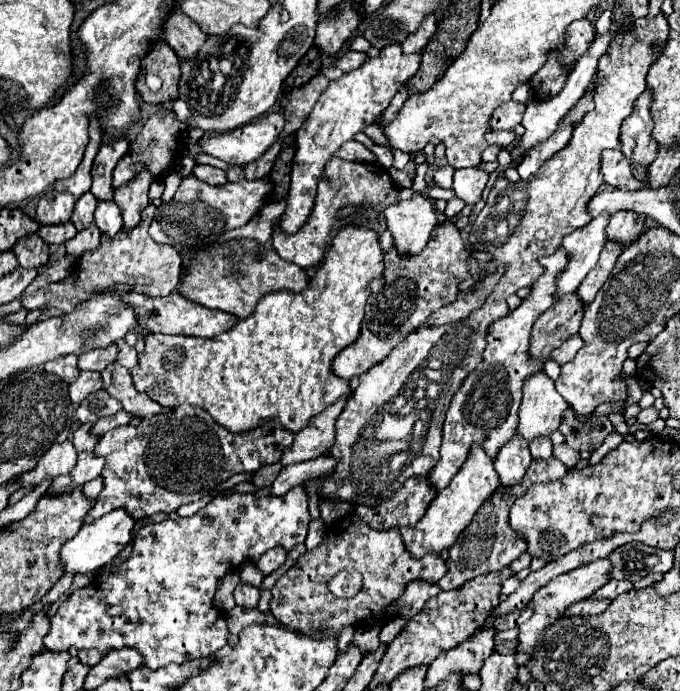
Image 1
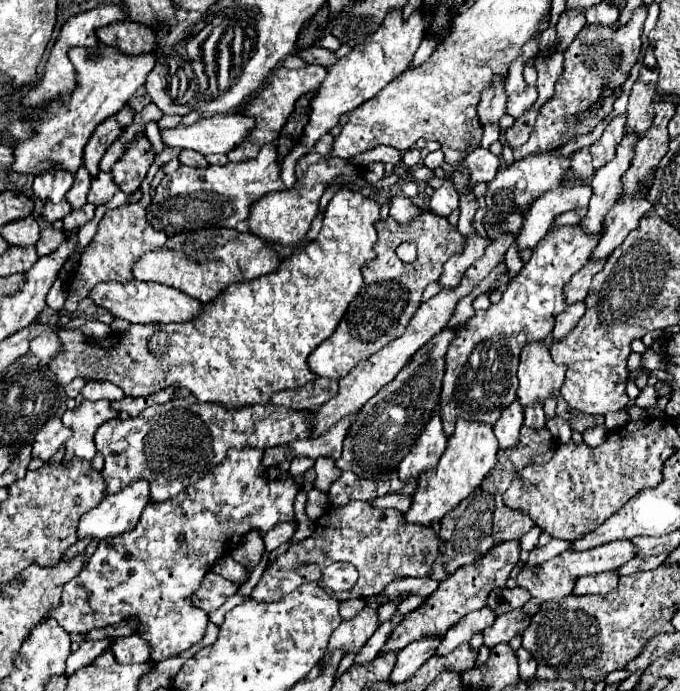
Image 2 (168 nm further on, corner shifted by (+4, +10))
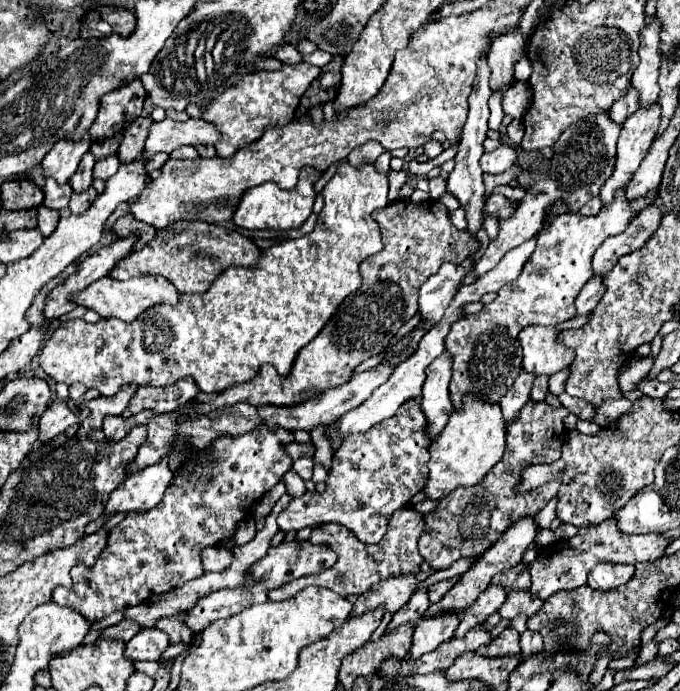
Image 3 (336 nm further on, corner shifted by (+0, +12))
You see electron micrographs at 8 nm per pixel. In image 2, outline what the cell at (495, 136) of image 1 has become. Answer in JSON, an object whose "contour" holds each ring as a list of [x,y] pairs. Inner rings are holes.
{"contour":[[[492,82],[488,90],[484,90],[480,104],[478,104],[478,118],[482,124],[486,122],[498,122],[506,114],[506,90],[504,82]]]}

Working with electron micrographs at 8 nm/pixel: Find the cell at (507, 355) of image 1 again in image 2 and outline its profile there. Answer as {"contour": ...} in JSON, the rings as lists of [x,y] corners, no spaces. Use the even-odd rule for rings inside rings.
{"contour":[[[552,226],[546,238],[540,240],[538,246],[532,250],[530,260],[522,266],[516,278],[506,286],[502,300],[498,304],[492,304],[488,310],[478,310],[466,324],[462,324],[456,330],[456,338],[450,342],[446,358],[444,358],[446,366],[444,366],[444,380],[442,380],[442,394],[440,394],[440,418],[444,424],[446,436],[454,432],[454,424],[458,416],[470,418],[476,422],[494,424],[500,418],[502,408],[512,404],[512,400],[516,398],[516,388],[518,388],[516,368],[518,368],[520,350],[524,348],[526,342],[544,340],[552,332],[554,318],[568,306],[564,302],[562,288],[590,260],[598,240],[600,240],[600,234],[584,234],[580,226]]]}

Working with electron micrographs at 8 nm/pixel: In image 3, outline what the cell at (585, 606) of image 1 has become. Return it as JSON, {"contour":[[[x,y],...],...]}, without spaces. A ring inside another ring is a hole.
{"contour":[[[598,564],[596,568],[592,568],[592,572],[588,574],[588,586],[594,590],[614,590],[622,584],[628,582],[628,578],[632,578],[634,574],[634,566],[626,564]]]}

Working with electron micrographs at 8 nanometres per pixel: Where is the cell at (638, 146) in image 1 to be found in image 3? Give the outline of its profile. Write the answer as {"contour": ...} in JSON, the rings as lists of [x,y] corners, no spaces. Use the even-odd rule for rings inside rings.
{"contour":[[[652,20],[644,32],[640,32],[640,66],[636,68],[632,76],[632,86],[638,90],[640,106],[652,106],[658,100],[660,88],[658,88],[658,74],[660,74],[660,26],[656,20]]]}

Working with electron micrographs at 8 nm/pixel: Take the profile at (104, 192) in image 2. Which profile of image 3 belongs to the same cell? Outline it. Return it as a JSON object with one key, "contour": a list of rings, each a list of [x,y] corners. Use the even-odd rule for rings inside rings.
{"contour":[[[110,156],[106,160],[100,160],[96,162],[94,166],[94,178],[100,178],[100,180],[108,180],[116,170],[118,170],[120,162],[118,162],[118,156]]]}

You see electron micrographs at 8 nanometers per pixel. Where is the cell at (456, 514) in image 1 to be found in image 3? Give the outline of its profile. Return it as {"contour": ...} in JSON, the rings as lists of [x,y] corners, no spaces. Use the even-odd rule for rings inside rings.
{"contour":[[[468,396],[468,400],[464,400],[464,408],[452,412],[440,440],[434,440],[428,448],[430,476],[422,490],[426,494],[426,500],[438,502],[460,486],[480,484],[480,480],[502,458],[506,444],[504,436],[506,428],[504,428],[504,418],[500,416],[500,406],[482,400],[472,400],[472,396]]]}

